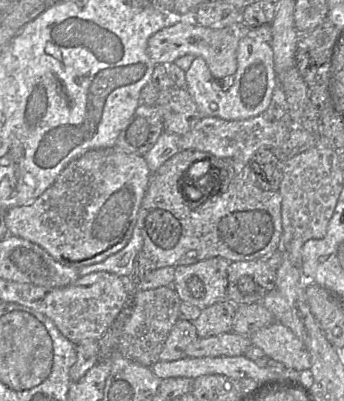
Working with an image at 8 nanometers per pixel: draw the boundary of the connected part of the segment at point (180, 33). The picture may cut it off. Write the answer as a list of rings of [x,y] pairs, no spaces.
[[[179,21],[159,30],[148,40],[147,52],[155,65],[170,64],[184,55],[201,57],[207,63],[212,76],[218,80],[232,76],[237,70],[237,47],[241,27],[211,29],[192,21]]]

